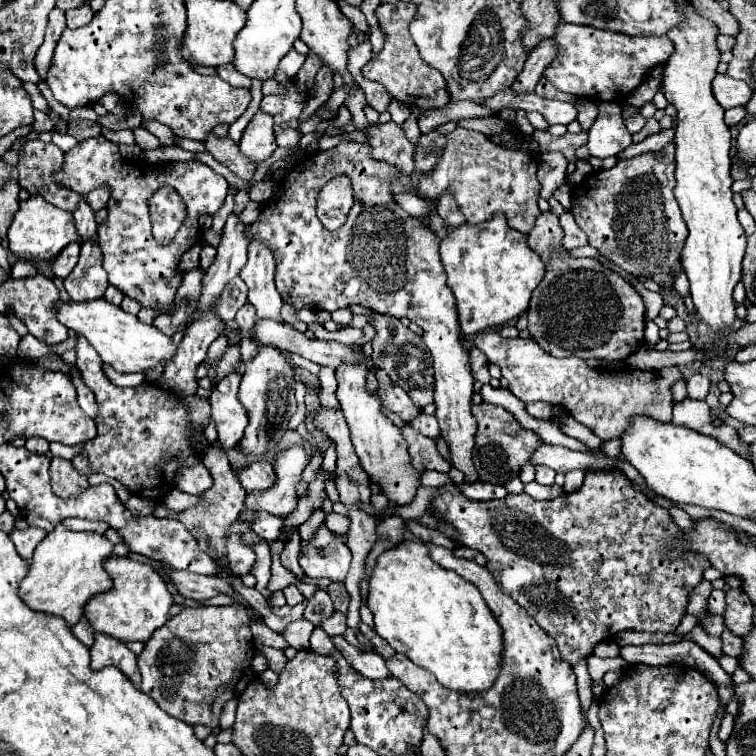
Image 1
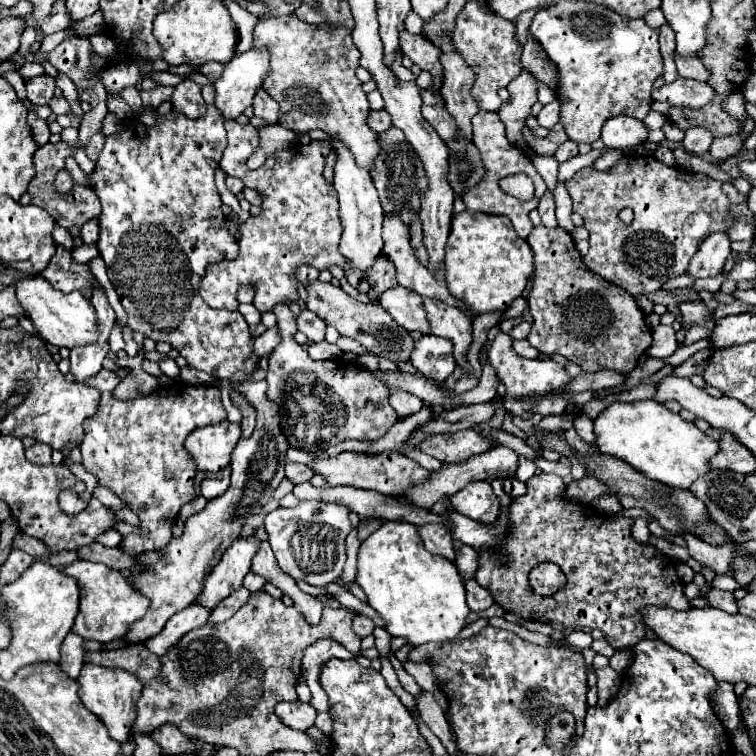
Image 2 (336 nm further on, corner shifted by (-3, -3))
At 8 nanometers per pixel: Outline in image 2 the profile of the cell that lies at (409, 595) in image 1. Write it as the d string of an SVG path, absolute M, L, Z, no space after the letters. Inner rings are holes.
M384 522L374 534L370 534L358 550L358 574L356 582L364 590L368 604L378 612L378 616L386 622L386 632L396 638L406 638L408 644L420 646L426 642L452 642L458 632L466 626L466 618L470 614L470 608L466 604L466 592L462 576L458 574L456 566L448 562L444 556L430 554L424 544L420 542L420 536L416 532L414 524L408 522Z

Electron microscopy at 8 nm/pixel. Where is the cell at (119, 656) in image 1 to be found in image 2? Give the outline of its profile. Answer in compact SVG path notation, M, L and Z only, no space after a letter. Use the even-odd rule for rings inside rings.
M88 662L88 664L84 664L84 668L78 676L78 682L80 682L82 704L106 724L106 728L114 740L124 742L136 720L134 704L136 704L136 698L140 698L142 688L144 688L140 678L136 678L136 674L132 674L124 668L106 668L106 666L96 666L96 664Z

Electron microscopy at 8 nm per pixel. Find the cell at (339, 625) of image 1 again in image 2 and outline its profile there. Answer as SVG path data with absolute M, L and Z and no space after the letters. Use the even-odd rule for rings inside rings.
M358 616L358 618L352 622L352 630L354 630L360 638L364 638L364 636L372 634L372 630L374 630L374 622L372 622L370 618L366 618L366 616Z

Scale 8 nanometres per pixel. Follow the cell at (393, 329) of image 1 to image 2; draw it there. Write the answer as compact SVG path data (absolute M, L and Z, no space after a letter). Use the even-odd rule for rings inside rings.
M320 280L316 282L310 282L306 286L306 292L308 292L308 302L306 302L306 308L312 310L314 314L318 314L326 324L332 324L340 336L348 336L348 338L354 338L356 342L360 342L370 354L374 356L382 356L382 358L388 358L388 360L394 360L394 362L408 362L404 360L412 348L386 348L382 342L388 342L392 340L390 338L390 330L394 330L398 324L394 322L394 318L378 304L378 302L358 302L354 298L350 298L342 288L336 288L332 284L324 284ZM382 332L382 334L380 334ZM388 334L388 336L386 336Z

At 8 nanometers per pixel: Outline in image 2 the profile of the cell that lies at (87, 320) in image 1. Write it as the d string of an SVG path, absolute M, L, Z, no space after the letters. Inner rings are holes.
M30 276L30 278L20 278L16 282L16 298L26 310L26 316L32 320L36 330L44 340L48 340L54 346L66 346L66 348L76 348L76 346L88 346L96 344L100 336L98 328L98 318L94 312L94 306L84 298L80 292L70 292L64 294L56 288L52 288L50 282L46 282L40 276Z

